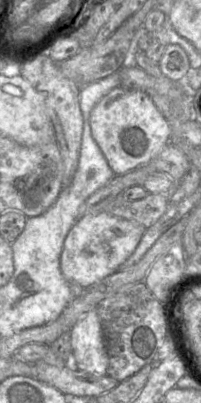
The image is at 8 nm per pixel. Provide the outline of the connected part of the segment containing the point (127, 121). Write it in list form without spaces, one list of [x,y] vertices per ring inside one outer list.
[[[117,86],[104,95],[89,116],[92,137],[114,175],[152,161],[170,142],[171,128],[150,96],[142,90]]]

